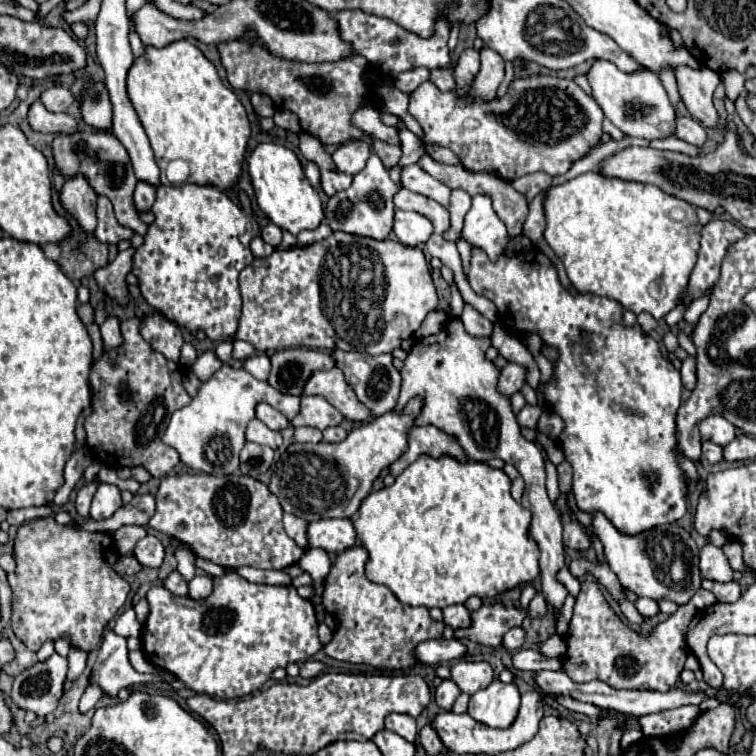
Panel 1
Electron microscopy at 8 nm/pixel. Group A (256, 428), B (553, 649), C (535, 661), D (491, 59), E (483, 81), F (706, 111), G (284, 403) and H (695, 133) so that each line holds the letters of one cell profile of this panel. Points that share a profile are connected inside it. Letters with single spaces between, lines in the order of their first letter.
A
B
C
D E
F
G
H

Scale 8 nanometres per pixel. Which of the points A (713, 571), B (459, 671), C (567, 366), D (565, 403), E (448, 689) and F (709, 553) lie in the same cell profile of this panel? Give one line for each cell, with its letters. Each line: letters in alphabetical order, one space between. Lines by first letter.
A F
B
C D
E

